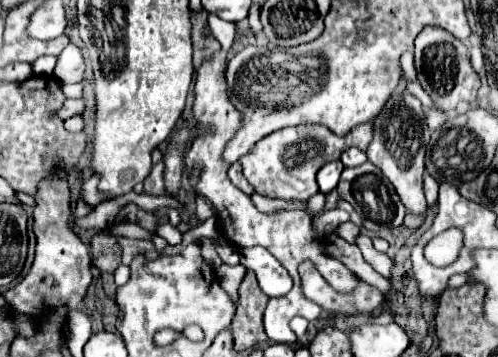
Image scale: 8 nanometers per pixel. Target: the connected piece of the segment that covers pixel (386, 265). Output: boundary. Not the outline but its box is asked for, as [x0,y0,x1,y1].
[357,244,393,278]

